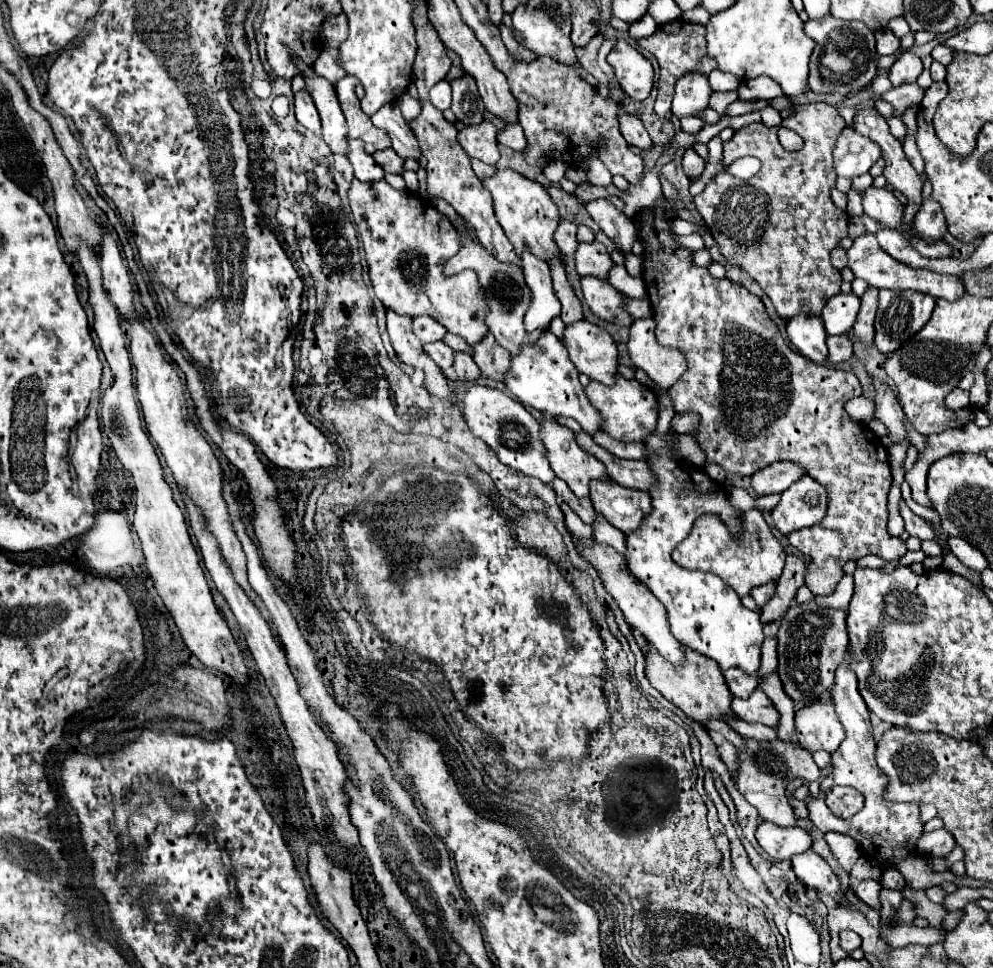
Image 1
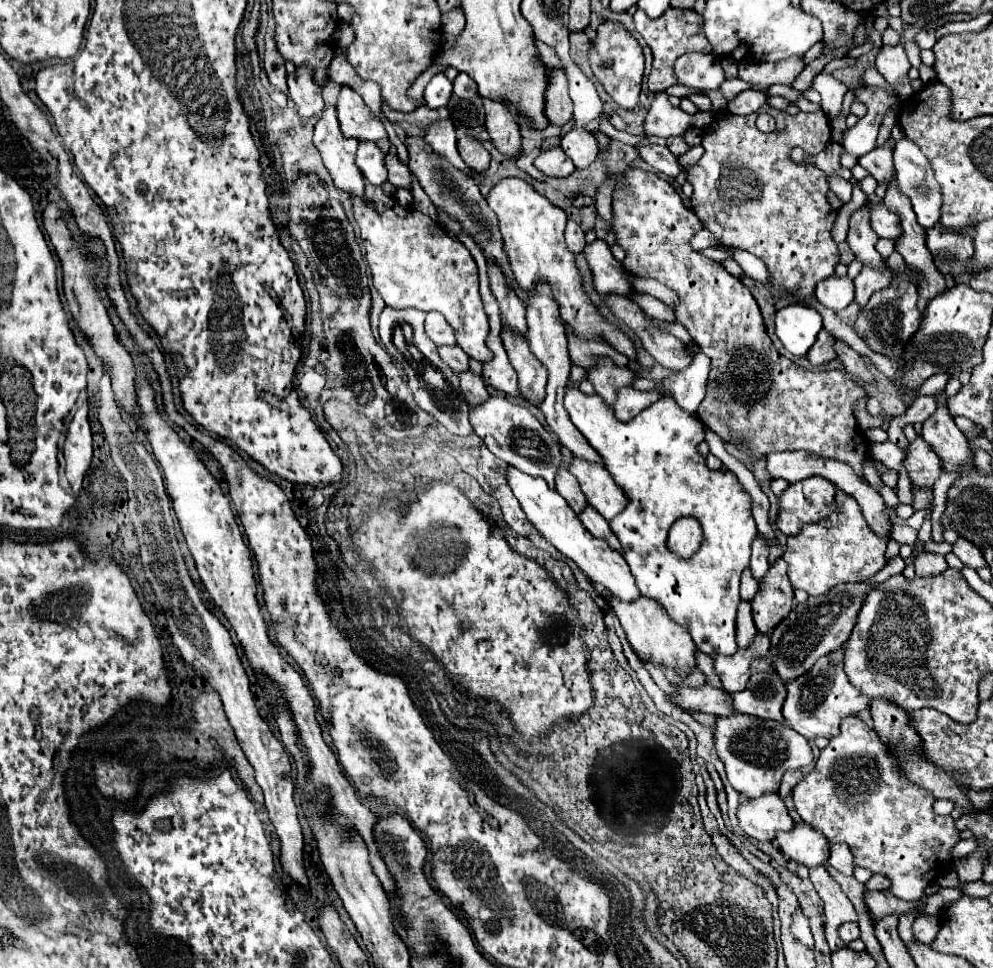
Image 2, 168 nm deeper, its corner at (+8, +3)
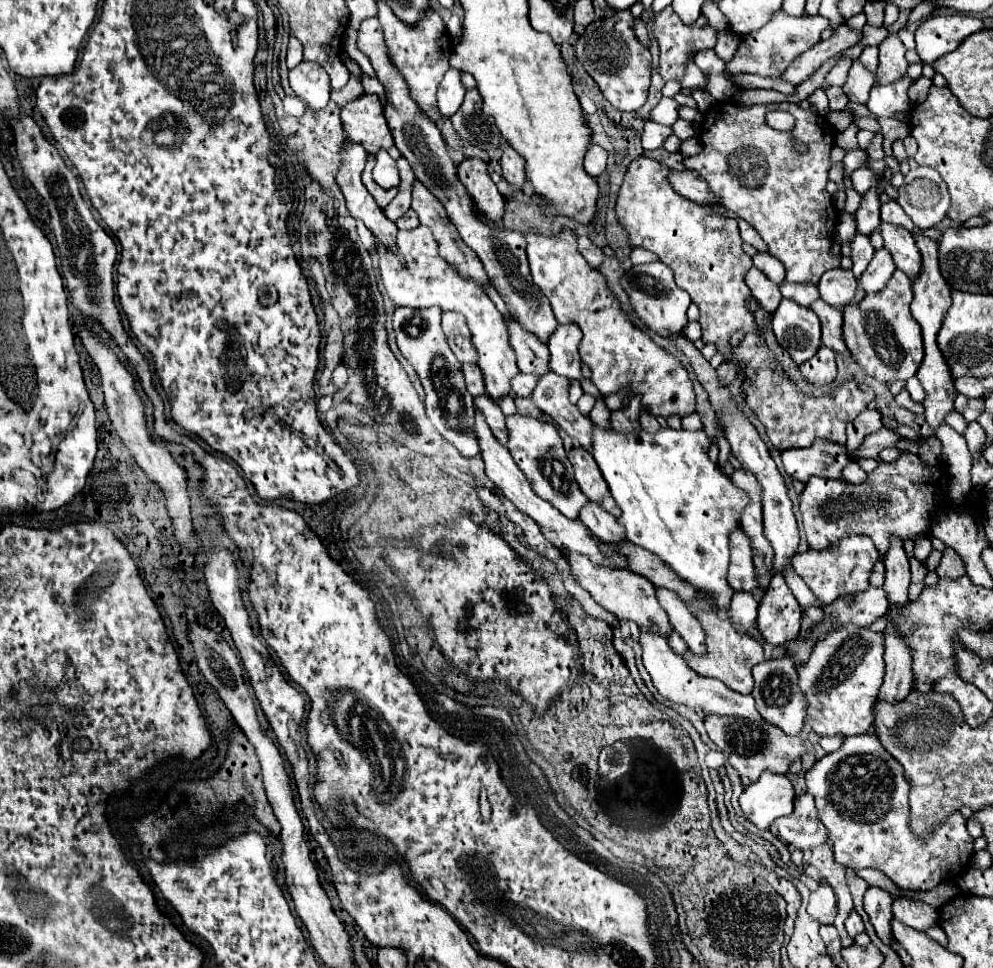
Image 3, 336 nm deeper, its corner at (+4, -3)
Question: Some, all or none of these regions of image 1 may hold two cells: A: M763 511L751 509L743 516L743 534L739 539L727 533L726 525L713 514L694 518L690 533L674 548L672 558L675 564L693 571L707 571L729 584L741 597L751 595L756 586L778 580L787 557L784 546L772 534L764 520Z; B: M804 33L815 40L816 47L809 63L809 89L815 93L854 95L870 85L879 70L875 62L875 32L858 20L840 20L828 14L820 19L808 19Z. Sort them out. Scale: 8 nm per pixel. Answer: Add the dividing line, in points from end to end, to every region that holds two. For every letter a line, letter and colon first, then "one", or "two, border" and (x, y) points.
A: one
B: one

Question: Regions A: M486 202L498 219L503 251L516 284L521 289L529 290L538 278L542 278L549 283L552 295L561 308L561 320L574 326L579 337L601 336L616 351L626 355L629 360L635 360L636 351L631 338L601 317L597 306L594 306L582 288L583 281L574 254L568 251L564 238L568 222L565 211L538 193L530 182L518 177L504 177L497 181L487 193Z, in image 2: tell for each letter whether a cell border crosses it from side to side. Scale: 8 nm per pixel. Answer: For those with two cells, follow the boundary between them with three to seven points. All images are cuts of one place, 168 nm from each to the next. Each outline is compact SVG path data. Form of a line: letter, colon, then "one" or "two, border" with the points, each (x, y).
A: one

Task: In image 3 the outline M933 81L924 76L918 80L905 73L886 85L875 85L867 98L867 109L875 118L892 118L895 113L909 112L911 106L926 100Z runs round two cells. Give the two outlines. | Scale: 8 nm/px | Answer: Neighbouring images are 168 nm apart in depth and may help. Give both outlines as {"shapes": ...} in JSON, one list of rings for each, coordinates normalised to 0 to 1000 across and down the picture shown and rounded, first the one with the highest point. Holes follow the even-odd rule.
{"shapes":[[[[915,75],[892,88],[881,88],[873,101],[873,113],[881,122],[898,122],[901,117],[915,116],[917,104],[914,93],[920,87]]],[[[926,79],[924,83],[920,83],[920,87],[914,93],[917,110],[921,110],[933,103],[939,86],[939,83],[931,79]]]]}

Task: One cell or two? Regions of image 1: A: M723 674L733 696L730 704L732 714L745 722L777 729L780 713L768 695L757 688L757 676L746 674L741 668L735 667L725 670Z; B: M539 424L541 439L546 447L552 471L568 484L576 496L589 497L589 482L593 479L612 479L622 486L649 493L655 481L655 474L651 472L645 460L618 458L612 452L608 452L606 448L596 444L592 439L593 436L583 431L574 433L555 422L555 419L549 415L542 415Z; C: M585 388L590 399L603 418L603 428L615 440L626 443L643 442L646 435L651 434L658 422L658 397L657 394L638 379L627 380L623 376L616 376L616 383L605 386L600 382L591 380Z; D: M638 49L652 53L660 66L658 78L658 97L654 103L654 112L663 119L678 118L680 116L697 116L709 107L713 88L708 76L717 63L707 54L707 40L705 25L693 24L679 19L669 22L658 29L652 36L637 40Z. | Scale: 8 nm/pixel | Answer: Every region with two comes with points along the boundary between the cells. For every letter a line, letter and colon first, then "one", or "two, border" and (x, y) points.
A: two, border (756, 686), (748, 697), (733, 697)
B: two, border (575, 433), (574, 441), (585, 452), (593, 455), (602, 464), (609, 478)
C: one
D: two, border (707, 76), (699, 70), (690, 70), (686, 71), (675, 82), (670, 105), (673, 117)

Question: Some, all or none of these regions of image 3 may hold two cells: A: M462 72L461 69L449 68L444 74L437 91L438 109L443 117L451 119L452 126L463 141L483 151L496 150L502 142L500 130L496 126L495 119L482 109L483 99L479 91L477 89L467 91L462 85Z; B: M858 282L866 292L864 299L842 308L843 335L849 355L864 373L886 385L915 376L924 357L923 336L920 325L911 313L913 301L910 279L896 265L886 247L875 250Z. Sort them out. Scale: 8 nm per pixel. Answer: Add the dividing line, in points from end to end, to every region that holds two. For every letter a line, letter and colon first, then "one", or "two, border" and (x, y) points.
A: two, border (467, 91), (459, 107), (448, 117)
B: two, border (895, 269), (885, 282), (883, 288), (875, 292), (866, 293)

